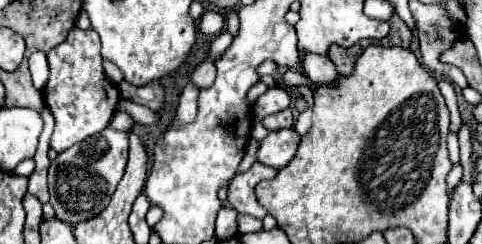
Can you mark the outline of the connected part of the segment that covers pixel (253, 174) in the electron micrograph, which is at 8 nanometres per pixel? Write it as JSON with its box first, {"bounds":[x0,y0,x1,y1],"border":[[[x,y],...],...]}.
{"bounds":[227,163,277,219],"border":[[[253,163],[249,171],[245,173],[239,173],[233,177],[231,185],[229,185],[229,195],[227,195],[227,201],[231,203],[231,207],[237,211],[237,213],[247,213],[247,215],[253,215],[257,219],[263,219],[267,215],[267,209],[261,207],[261,203],[257,201],[255,197],[255,185],[263,179],[273,179],[277,175],[275,169],[263,165],[263,163]]]}

